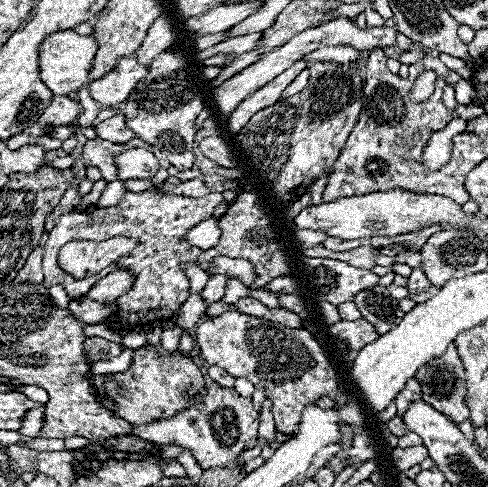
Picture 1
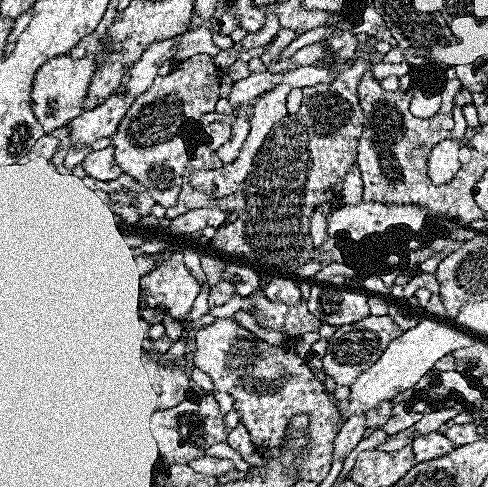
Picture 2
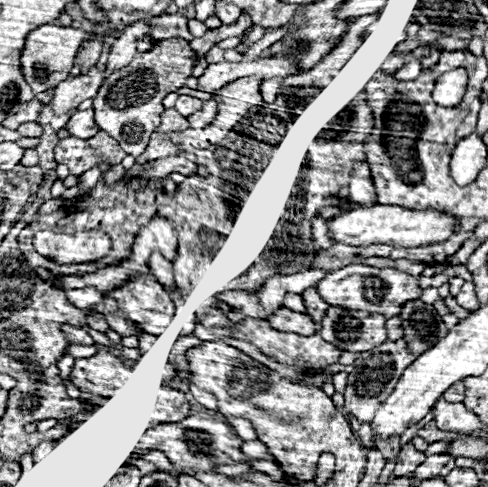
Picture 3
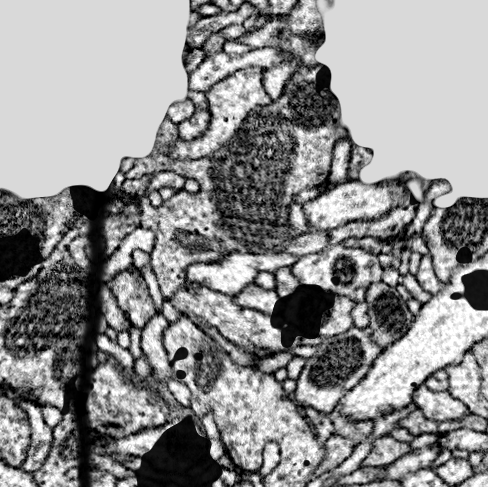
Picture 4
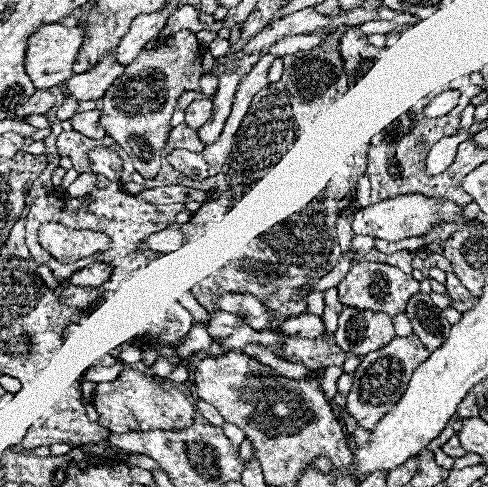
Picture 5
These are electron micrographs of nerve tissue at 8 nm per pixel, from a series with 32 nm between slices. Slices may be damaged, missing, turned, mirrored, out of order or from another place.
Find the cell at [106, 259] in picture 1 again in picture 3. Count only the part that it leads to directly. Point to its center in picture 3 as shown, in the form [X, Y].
[65, 249]

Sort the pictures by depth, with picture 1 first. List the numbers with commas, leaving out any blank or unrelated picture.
1, 5, 2, 3, 4

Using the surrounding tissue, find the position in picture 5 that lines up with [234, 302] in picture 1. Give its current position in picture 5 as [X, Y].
[240, 345]

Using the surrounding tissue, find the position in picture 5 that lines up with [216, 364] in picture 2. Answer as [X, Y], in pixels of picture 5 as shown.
[225, 397]

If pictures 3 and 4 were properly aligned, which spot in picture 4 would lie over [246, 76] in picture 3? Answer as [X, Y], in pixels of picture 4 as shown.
[247, 67]

